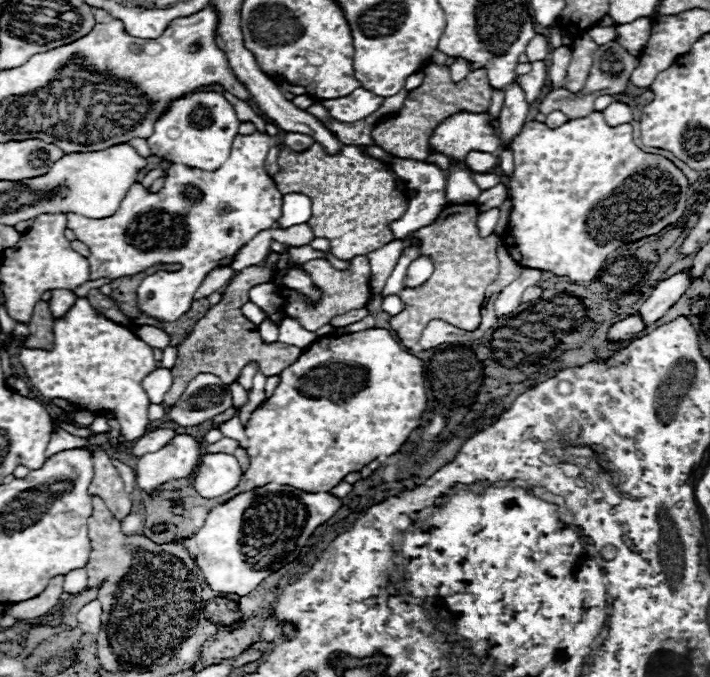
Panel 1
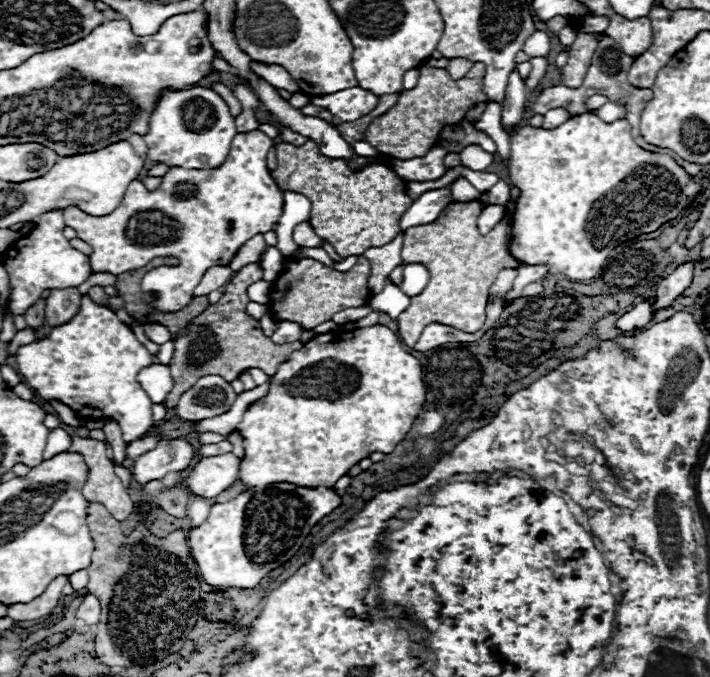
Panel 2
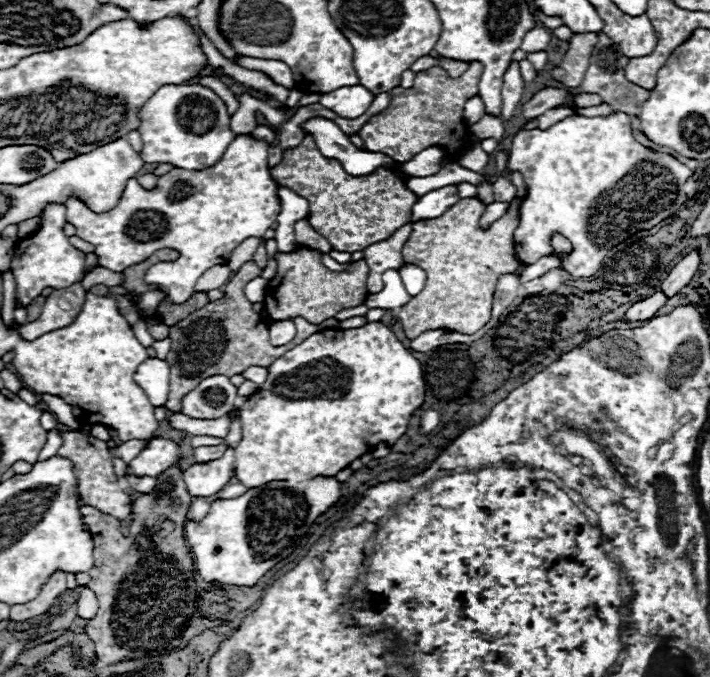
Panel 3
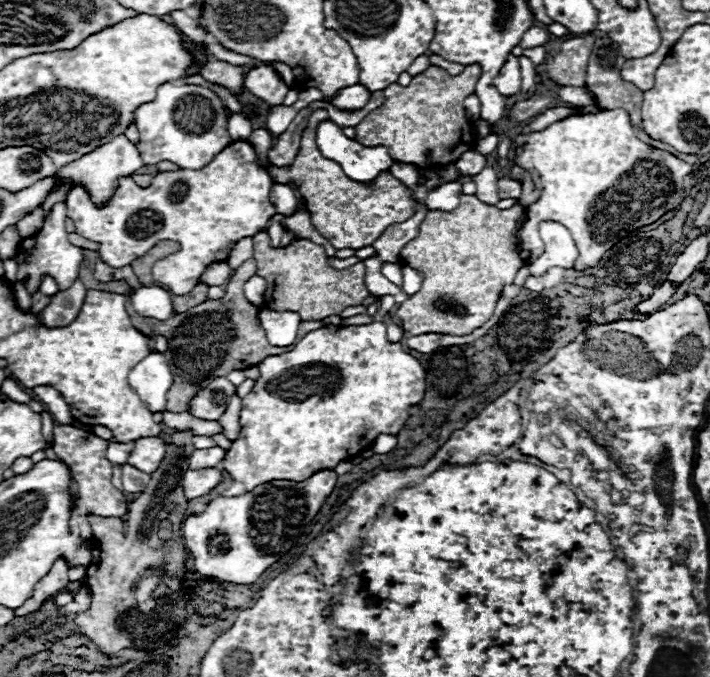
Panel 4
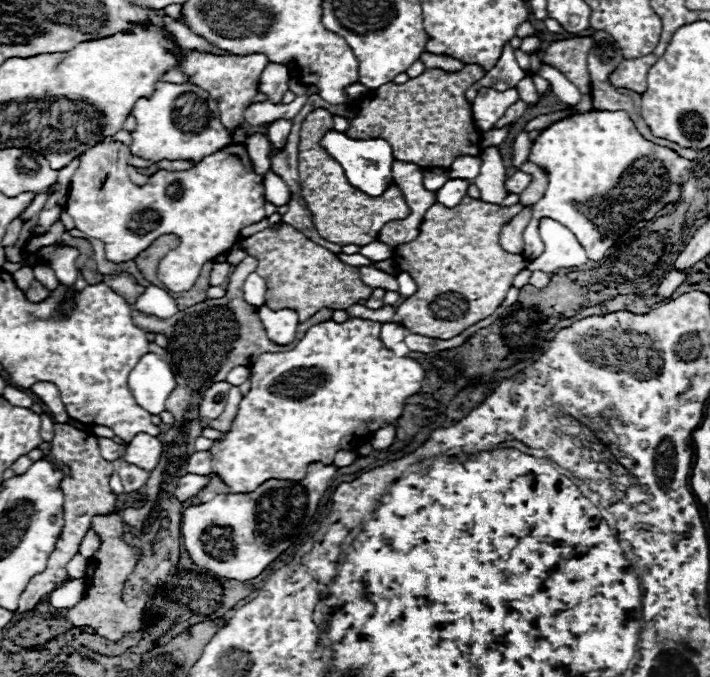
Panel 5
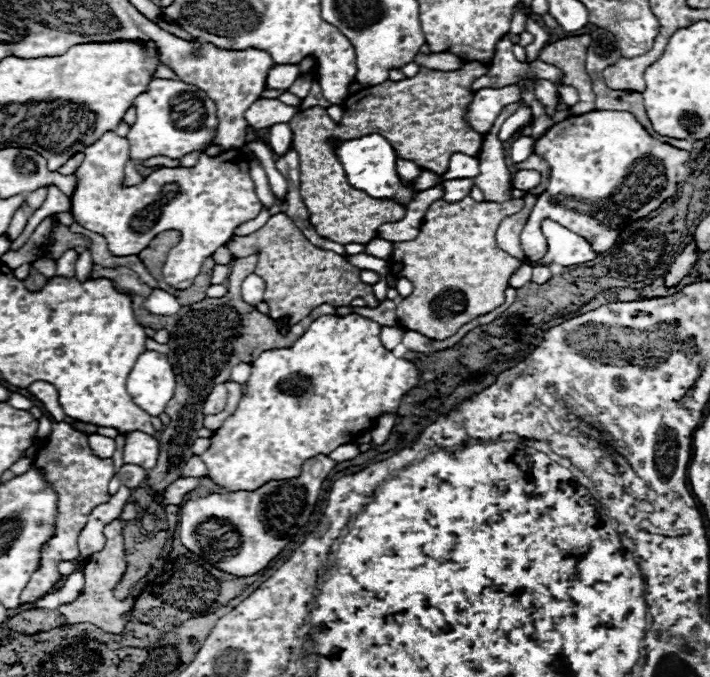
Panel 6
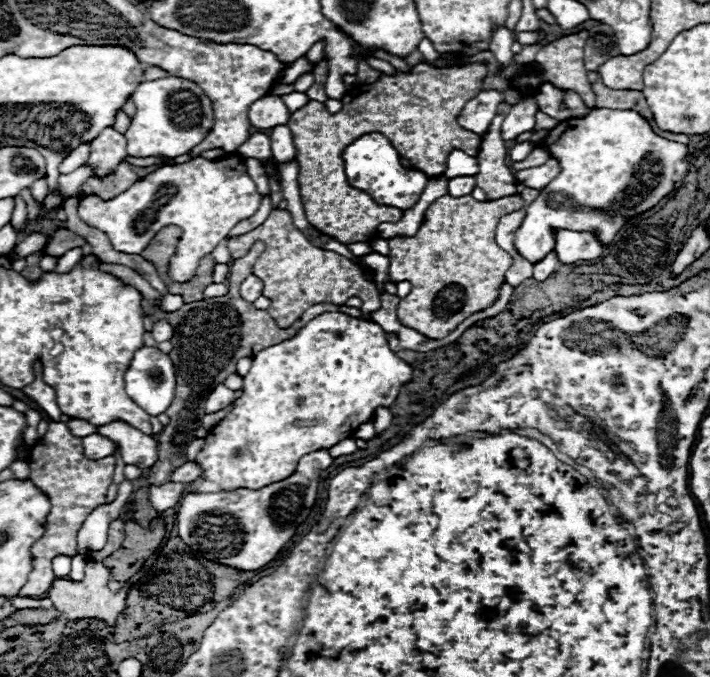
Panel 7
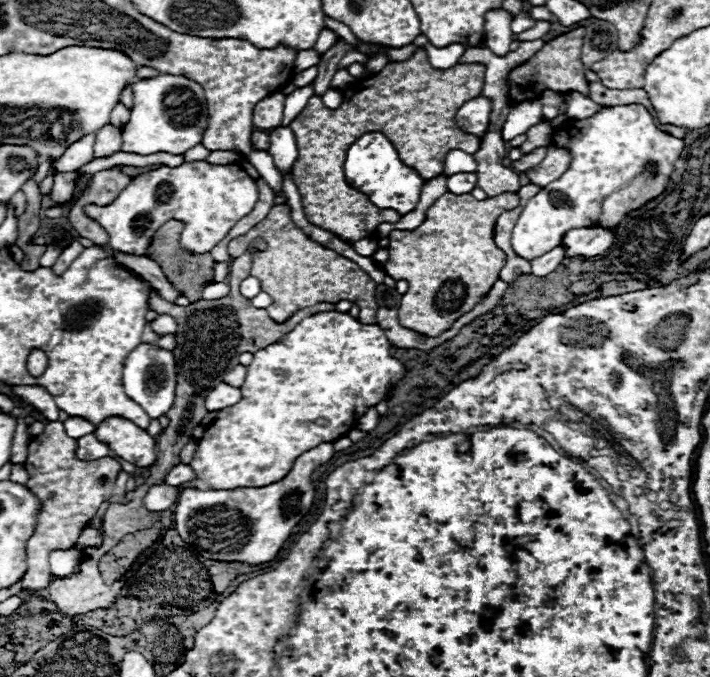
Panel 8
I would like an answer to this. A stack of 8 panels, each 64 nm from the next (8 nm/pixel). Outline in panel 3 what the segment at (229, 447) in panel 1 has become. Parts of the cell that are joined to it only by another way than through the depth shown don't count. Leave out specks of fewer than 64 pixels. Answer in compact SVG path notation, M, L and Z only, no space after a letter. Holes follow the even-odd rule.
M220 444L220 446L200 446L194 450L194 458L198 464L206 464L206 462L212 462L212 460L218 460L226 450L226 444Z

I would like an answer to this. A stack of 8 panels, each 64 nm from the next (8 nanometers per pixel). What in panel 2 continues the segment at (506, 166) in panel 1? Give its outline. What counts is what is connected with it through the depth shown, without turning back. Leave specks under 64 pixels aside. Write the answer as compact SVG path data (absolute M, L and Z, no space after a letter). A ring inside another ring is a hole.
M494 102L494 104L488 104L480 122L476 122L476 130L482 130L484 134L492 136L492 140L496 142L498 146L498 154L502 158L504 164L508 164L508 156L510 156L510 136L508 132L504 130L502 126L502 120L500 120L500 106Z

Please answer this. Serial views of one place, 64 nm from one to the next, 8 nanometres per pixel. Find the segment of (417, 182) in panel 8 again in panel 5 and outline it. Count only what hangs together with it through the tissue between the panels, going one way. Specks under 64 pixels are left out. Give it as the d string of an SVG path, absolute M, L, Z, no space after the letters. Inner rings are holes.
M330 130L322 136L320 144L326 148L326 152L338 160L338 164L344 168L346 172L346 178L348 182L370 194L370 196L380 196L388 190L390 184L394 184L394 178L392 178L392 162L394 162L394 156L392 156L392 148L386 140L382 138L372 138L372 140L352 140L352 138L346 138L344 134L336 132L336 130ZM426 170L424 178L422 178L422 184L428 190L438 190L438 188L442 188L442 184L446 180L448 180L448 176L446 176L444 170Z

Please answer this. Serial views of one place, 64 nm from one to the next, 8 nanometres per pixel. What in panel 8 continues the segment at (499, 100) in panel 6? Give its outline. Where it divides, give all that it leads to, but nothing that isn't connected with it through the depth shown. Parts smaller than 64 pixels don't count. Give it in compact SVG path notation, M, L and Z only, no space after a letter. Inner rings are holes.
M472 98L464 102L456 112L456 124L462 132L474 134L482 138L486 134L490 122L490 100L488 98Z

